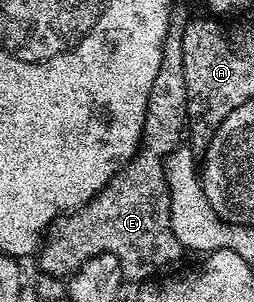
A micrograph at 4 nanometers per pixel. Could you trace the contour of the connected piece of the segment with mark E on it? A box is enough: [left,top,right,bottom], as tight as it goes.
[37,23,186,283]

